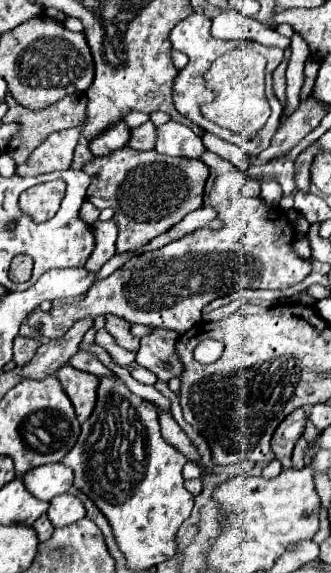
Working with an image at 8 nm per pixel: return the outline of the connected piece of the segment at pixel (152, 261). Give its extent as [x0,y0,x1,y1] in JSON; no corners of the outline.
[26,153,310,339]

